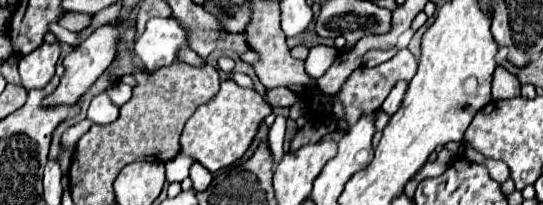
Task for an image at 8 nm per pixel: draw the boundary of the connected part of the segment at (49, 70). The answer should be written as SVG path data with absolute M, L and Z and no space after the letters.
M59 40L55 44L41 44L37 50L23 56L19 62L19 74L21 74L23 86L27 90L45 86L49 78L53 78L55 74L55 64L59 56L61 56Z

